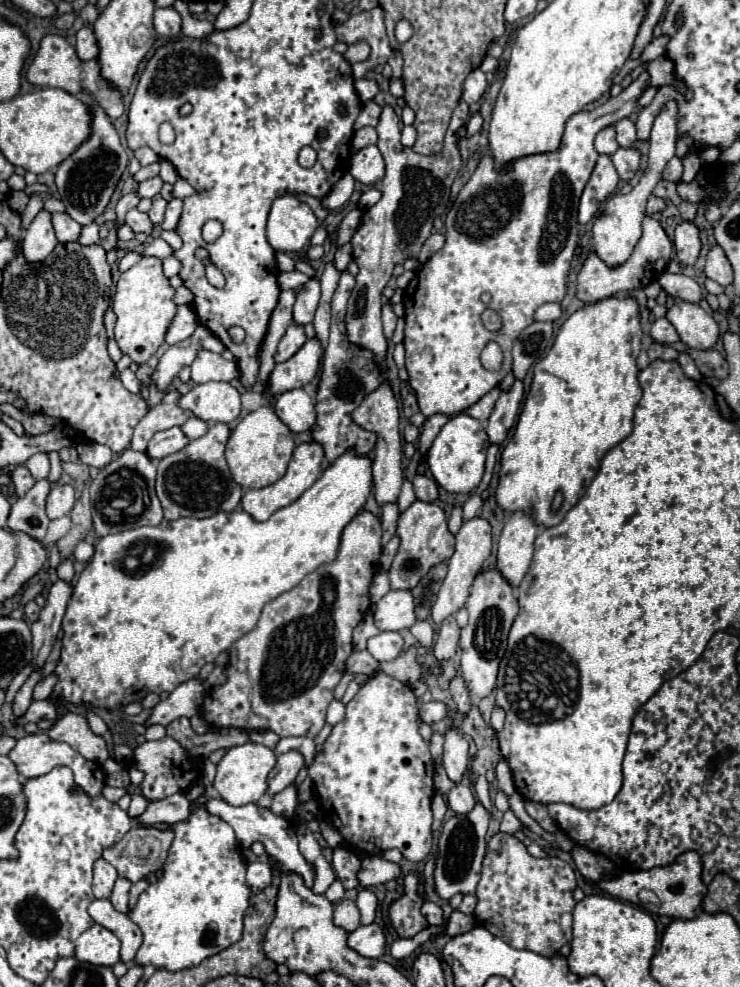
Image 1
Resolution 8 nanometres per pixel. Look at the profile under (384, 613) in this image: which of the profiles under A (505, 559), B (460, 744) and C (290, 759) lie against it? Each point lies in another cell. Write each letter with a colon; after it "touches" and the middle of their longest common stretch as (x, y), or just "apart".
A: apart
B: apart
C: apart

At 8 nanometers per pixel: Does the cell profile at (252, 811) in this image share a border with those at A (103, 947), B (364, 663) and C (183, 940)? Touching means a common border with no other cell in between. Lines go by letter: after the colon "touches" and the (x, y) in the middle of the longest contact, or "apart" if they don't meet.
A: apart
B: apart
C: touches (227, 824)

